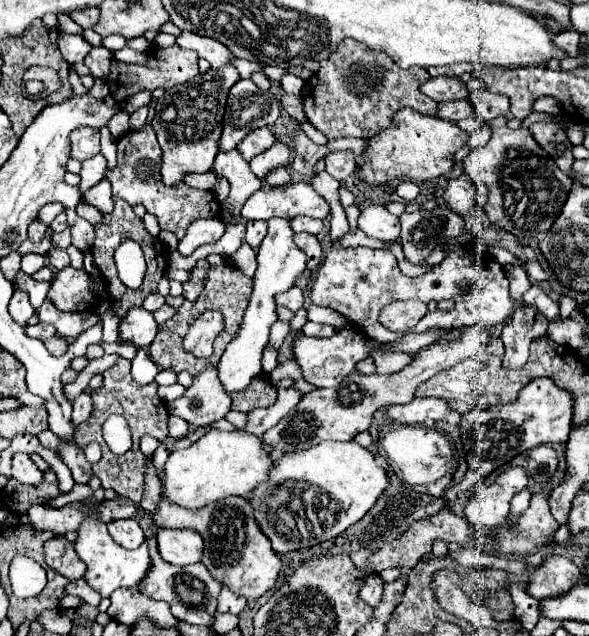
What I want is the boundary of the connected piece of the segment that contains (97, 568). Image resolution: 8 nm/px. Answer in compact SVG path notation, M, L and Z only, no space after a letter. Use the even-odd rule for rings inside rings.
M89 516L77 530L79 538L75 542L75 550L79 554L79 558L87 564L87 572L85 572L85 580L103 596L111 596L113 590L117 588L137 588L143 582L143 576L147 576L149 568L151 568L151 556L149 556L149 548L147 542L143 542L139 548L135 550L127 550L123 546L119 546L111 534L107 532L107 526L101 524L99 520L95 520L93 516Z

